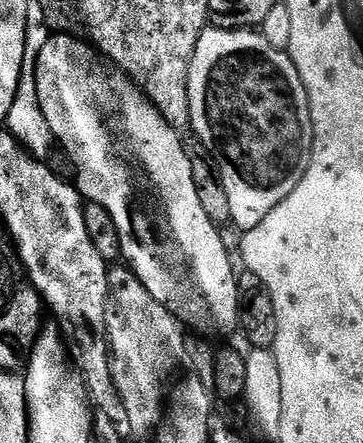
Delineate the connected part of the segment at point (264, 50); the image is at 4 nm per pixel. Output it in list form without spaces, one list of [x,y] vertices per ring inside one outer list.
[[[207,26],[200,33],[200,41],[196,41],[196,53],[192,53],[188,69],[190,127],[200,138],[214,139],[212,159],[228,195],[230,223],[242,233],[256,229],[260,221],[292,193],[300,178],[298,146],[302,143],[302,131],[298,128],[298,115],[290,100],[290,83],[282,72],[289,72],[291,67],[289,54],[272,49],[258,29],[233,31]]]

